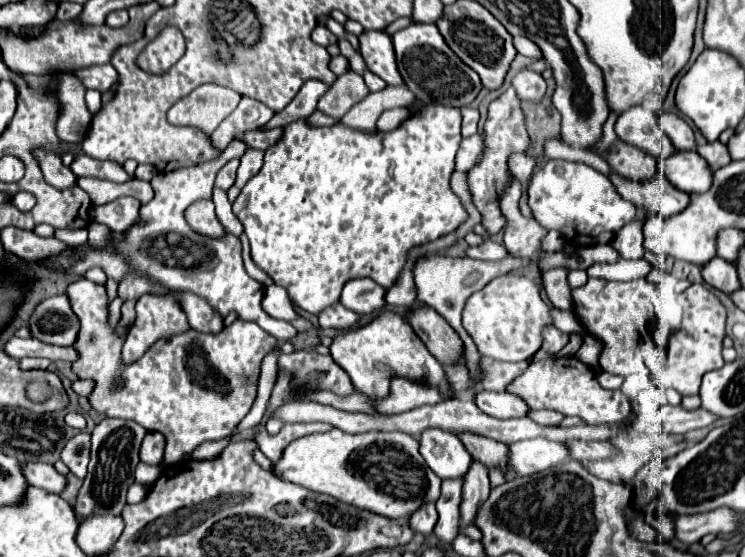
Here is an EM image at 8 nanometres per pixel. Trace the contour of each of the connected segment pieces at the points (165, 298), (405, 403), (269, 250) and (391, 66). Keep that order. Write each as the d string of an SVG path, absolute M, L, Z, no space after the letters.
M144 294L138 298L136 302L136 322L122 346L122 364L132 364L140 358L142 352L146 352L156 340L160 338L168 338L168 336L176 336L182 332L188 332L190 324L188 318L180 306L180 302L176 300L176 296L170 294Z
M392 380L392 392L384 400L374 400L378 414L400 414L424 404L436 404L444 400L436 388L410 380Z
M424 106L424 112L420 116L410 116L406 122L402 122L392 132L352 132L352 128L344 128L342 124L334 124L330 128L310 128L304 120L288 124L284 128L284 136L280 138L280 144L274 144L264 152L264 166L260 172L242 188L238 198L234 200L234 214L244 224L244 232L250 240L252 248L252 260L278 284L284 286L290 294L290 300L304 312L318 316L324 308L332 304L340 304L340 286L352 278L372 278L382 288L392 288L396 280L400 278L400 272L404 268L404 262L408 258L408 252L414 246L434 242L450 232L454 232L460 224L466 222L468 212L464 210L460 198L450 188L450 176L454 172L454 156L458 152L458 146L462 142L460 132L462 116L460 110L448 108L448 106Z
M364 32L360 34L360 54L370 72L378 74L390 86L402 86L402 74L396 64L394 46L388 34L384 32Z

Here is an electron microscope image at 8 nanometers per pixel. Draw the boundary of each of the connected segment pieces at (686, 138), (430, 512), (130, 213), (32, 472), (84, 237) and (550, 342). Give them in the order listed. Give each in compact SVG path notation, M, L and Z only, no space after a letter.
M664 112L658 116L658 122L660 122L662 130L668 134L668 138L672 140L672 144L676 144L678 150L694 150L694 146L696 146L694 132L682 118L678 118L676 114Z
M426 504L424 508L420 508L420 512L412 514L408 522L410 522L410 528L412 528L414 532L420 532L420 534L428 536L428 534L434 532L436 520L438 520L438 512L436 512L434 504Z
M118 198L104 206L94 206L90 210L90 216L94 222L106 224L116 232L126 232L136 222L138 210L140 210L140 202L136 198Z
M42 462L24 464L24 476L26 476L30 486L42 488L42 490L52 492L52 494L62 494L66 490L66 484L68 484L66 476L58 474L54 470L54 466L48 466Z
M58 228L54 230L54 238L62 240L67 246L78 246L88 240L87 228Z
M548 324L548 326L544 326L544 330L542 330L542 350L554 354L554 352L558 352L562 346L568 344L568 338L570 338L570 336L568 336L566 332L562 332L562 330L558 330L556 326Z

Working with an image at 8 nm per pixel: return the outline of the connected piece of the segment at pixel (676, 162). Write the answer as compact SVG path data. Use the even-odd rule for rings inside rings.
M678 152L672 160L658 162L660 172L686 194L704 194L712 186L712 170L696 152Z

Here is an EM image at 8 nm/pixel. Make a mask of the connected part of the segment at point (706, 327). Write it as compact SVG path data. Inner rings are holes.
M692 284L680 294L678 300L684 306L684 318L680 330L672 334L668 344L668 360L672 364L672 388L678 390L682 396L692 396L698 394L700 380L706 372L722 368L726 364L722 358L722 340L726 336L726 308L702 284Z

